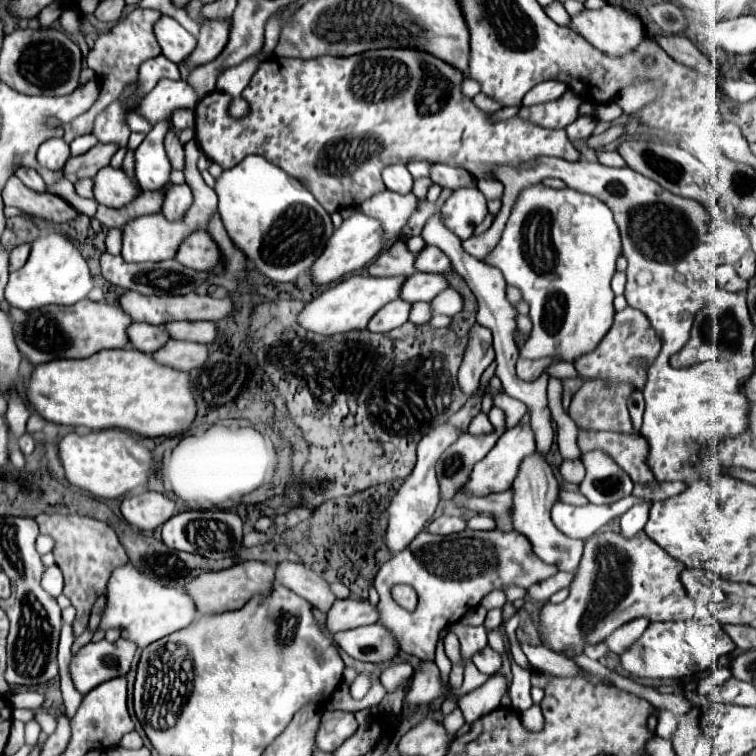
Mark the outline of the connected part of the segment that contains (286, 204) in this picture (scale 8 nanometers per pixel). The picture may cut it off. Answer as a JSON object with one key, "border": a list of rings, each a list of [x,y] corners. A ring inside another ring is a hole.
{"border":[[[247,156],[235,168],[223,170],[215,182],[215,192],[219,196],[219,216],[231,242],[247,256],[249,262],[257,266],[261,274],[275,282],[293,282],[299,274],[305,274],[315,258],[323,252],[323,246],[333,232],[329,214],[313,198],[313,194],[297,178],[287,176],[281,168],[263,160],[261,156]]]}

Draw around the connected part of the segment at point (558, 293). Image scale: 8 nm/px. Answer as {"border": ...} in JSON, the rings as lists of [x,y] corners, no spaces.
{"border":[[[543,184],[521,192],[499,244],[485,258],[487,264],[503,272],[507,284],[517,286],[523,292],[523,298],[531,308],[529,318],[533,322],[533,332],[519,351],[521,358],[557,356],[559,360],[573,364],[579,356],[585,356],[599,346],[615,316],[611,276],[615,274],[615,260],[619,254],[621,240],[613,214],[607,210],[607,204],[599,202],[595,196],[571,188],[555,190]]]}

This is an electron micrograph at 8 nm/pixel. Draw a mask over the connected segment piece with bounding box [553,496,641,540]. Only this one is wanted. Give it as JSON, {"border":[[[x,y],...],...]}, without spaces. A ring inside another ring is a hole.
{"border":[[[627,496],[609,506],[595,506],[595,504],[573,506],[573,504],[559,502],[553,506],[553,524],[555,528],[559,528],[559,532],[563,532],[569,538],[587,540],[597,530],[601,530],[609,520],[621,516],[639,500],[641,498]]]}

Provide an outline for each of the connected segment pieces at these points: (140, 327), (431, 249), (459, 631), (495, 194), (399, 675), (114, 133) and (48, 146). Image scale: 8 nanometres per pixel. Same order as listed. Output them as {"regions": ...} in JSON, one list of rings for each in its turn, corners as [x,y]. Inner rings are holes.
{"regions":[[[[139,322],[127,326],[127,336],[129,336],[129,344],[145,354],[153,354],[155,350],[159,350],[159,346],[163,346],[163,342],[169,340],[165,326],[139,324]]],[[[427,246],[421,250],[421,254],[417,254],[415,270],[431,272],[431,274],[449,274],[453,266],[449,258],[437,246]]],[[[451,624],[449,630],[457,634],[461,642],[461,656],[471,658],[475,652],[483,650],[487,646],[487,630],[483,626],[467,626],[467,624]]],[[[477,180],[477,188],[483,192],[487,200],[496,199],[502,196],[504,191],[504,186],[493,180]]],[[[403,662],[399,666],[389,666],[381,674],[381,684],[383,684],[385,690],[393,690],[397,684],[401,684],[407,678],[411,678],[411,674],[413,674],[413,666],[407,664],[407,662]]],[[[129,86],[125,90],[125,94],[117,102],[113,102],[109,106],[109,110],[103,110],[97,116],[93,132],[97,134],[99,142],[105,142],[105,144],[111,142],[111,144],[117,144],[119,148],[125,148],[127,146],[127,140],[129,140],[131,130],[125,124],[125,110],[121,106],[123,106],[123,100],[129,98],[133,92],[135,92],[135,86]]],[[[63,138],[43,142],[37,152],[37,162],[49,170],[61,170],[67,158],[69,158],[69,144]]]]}

